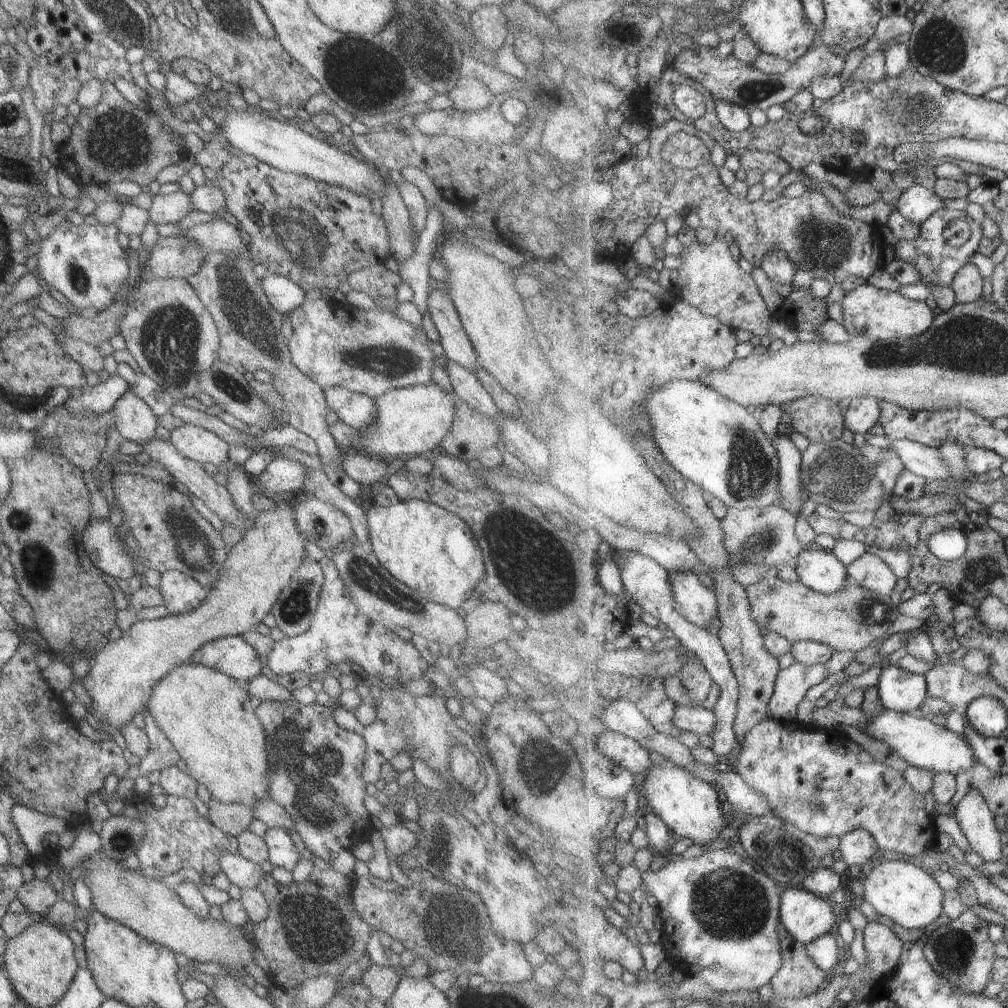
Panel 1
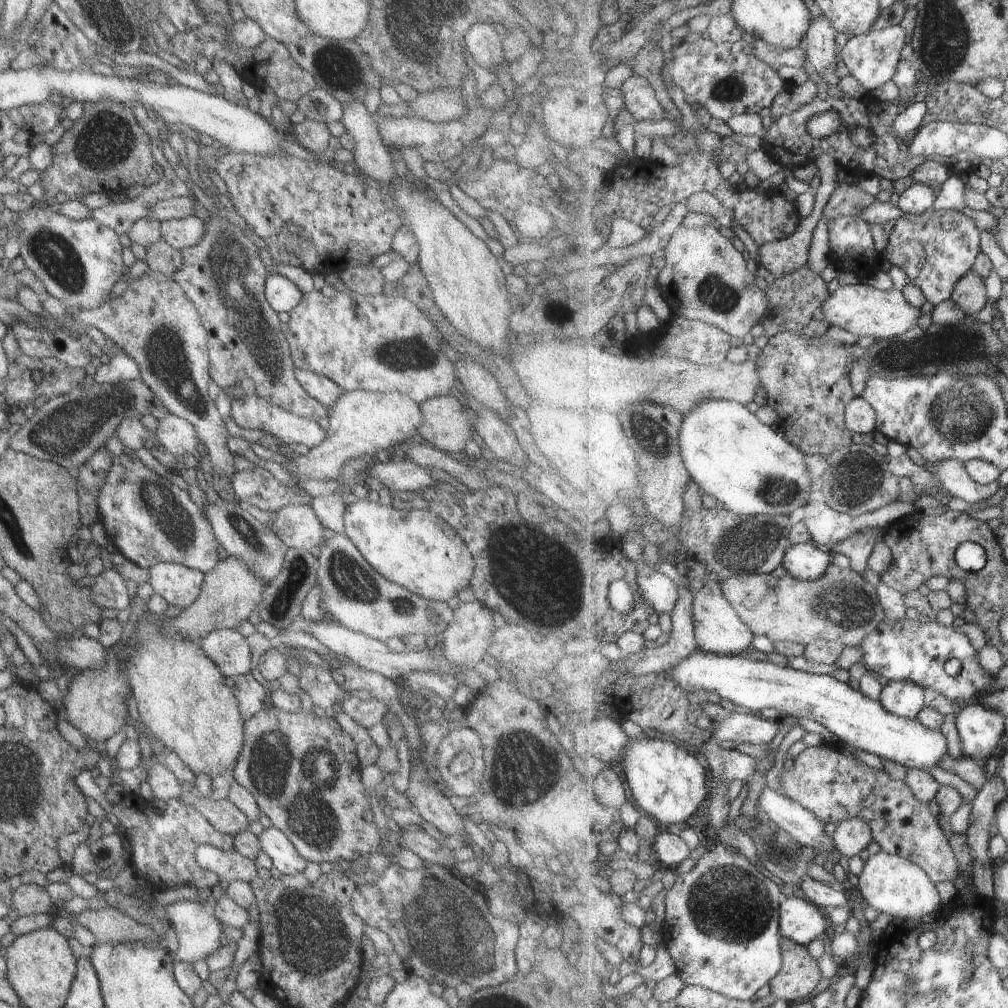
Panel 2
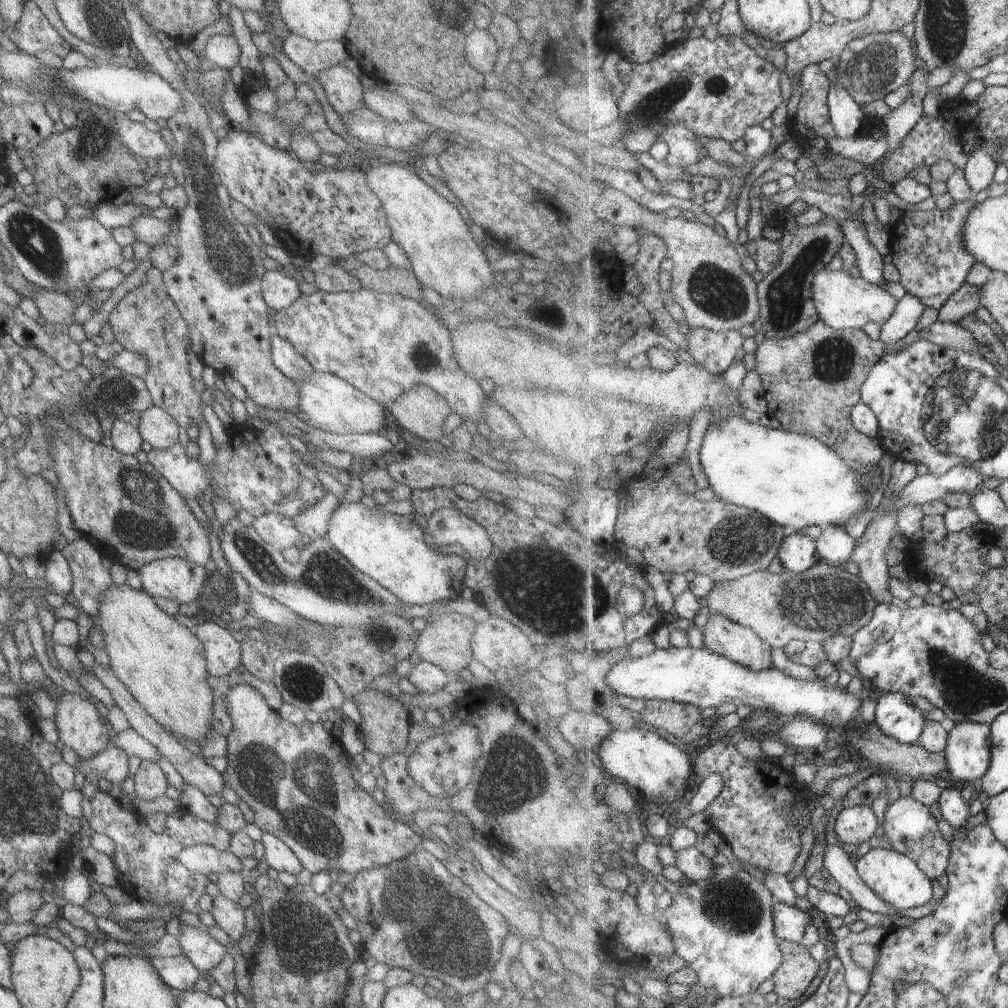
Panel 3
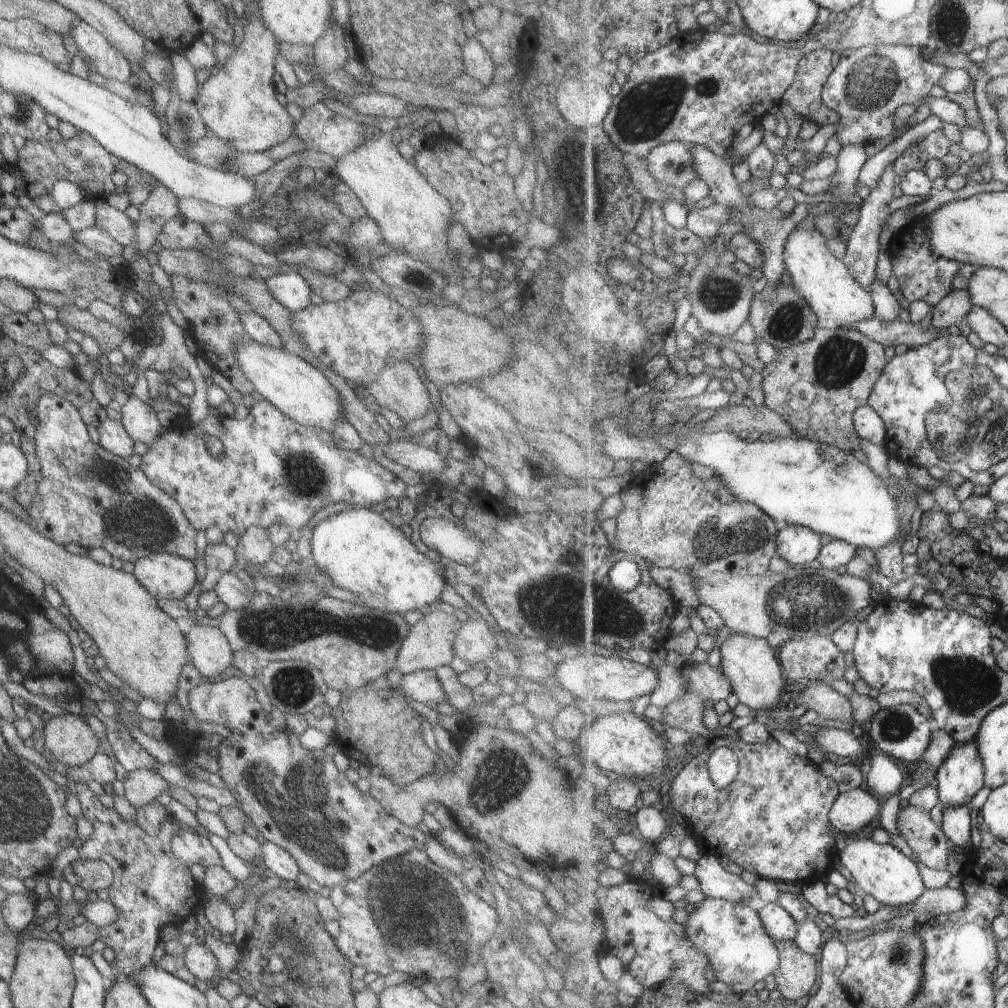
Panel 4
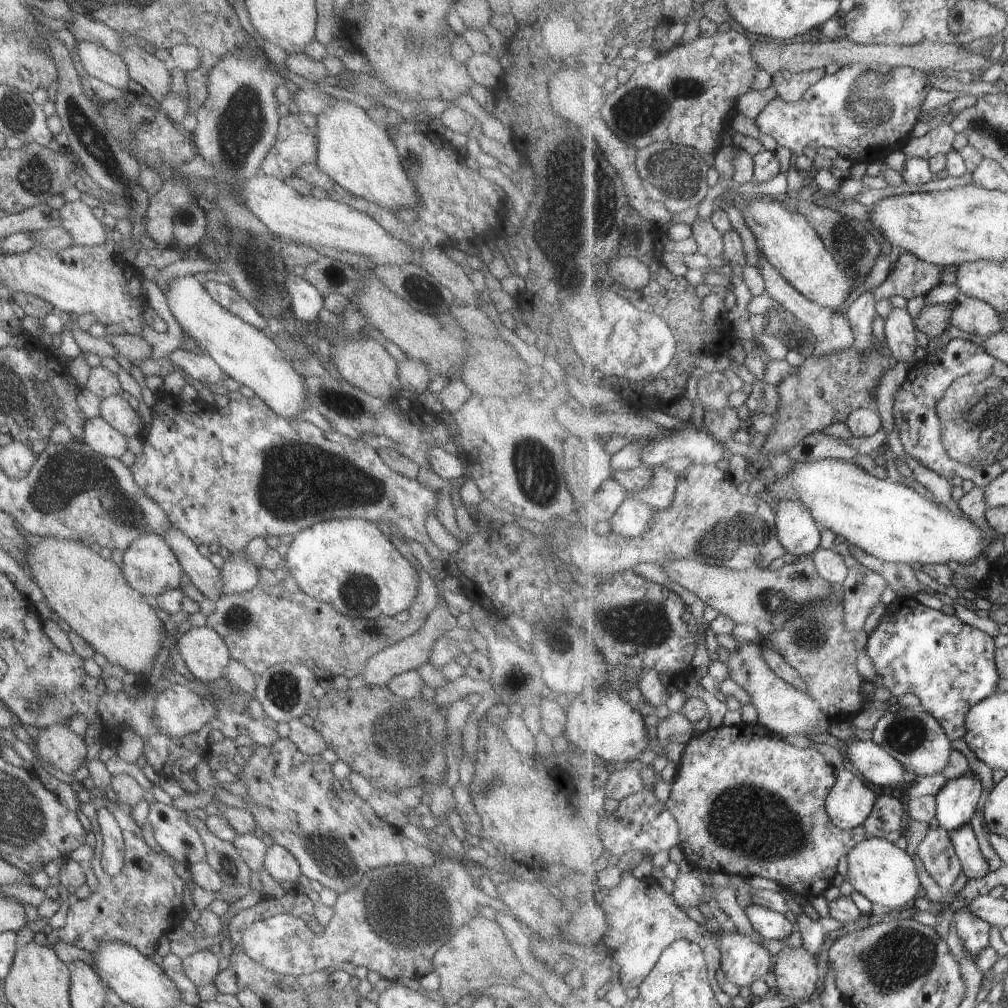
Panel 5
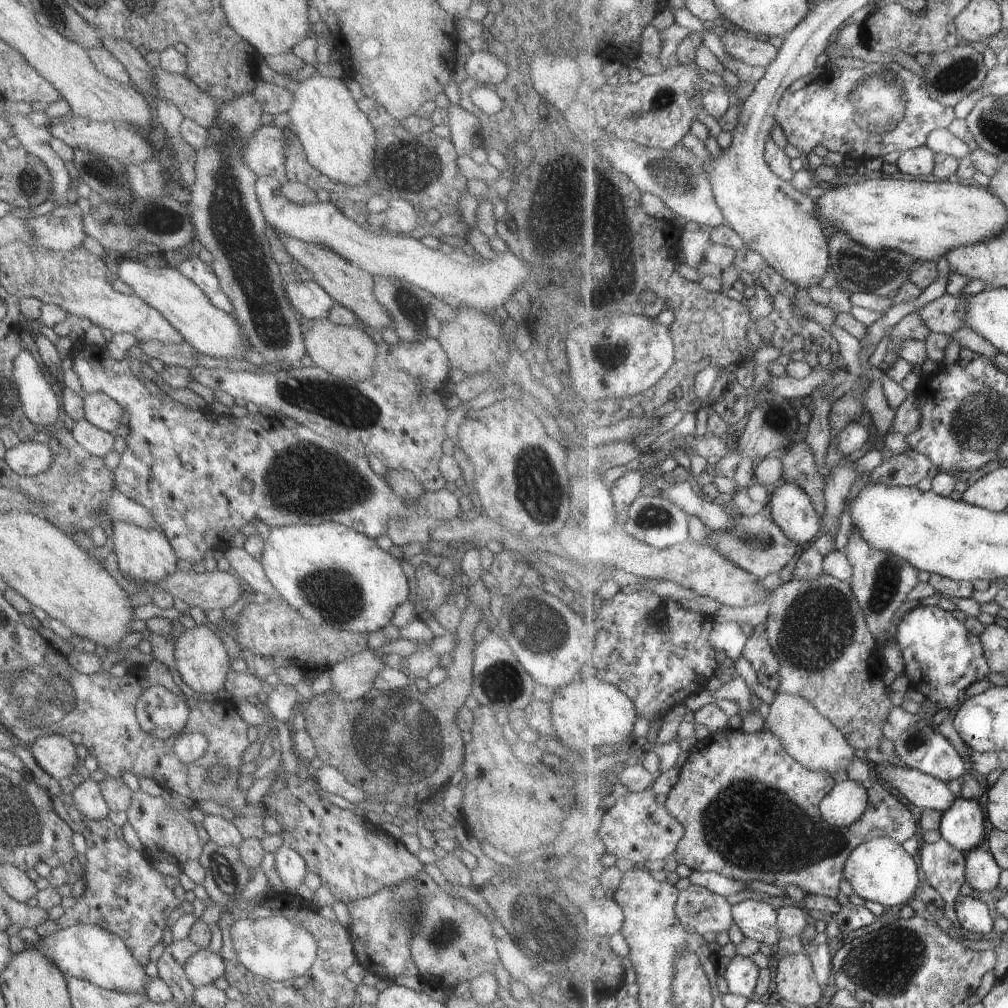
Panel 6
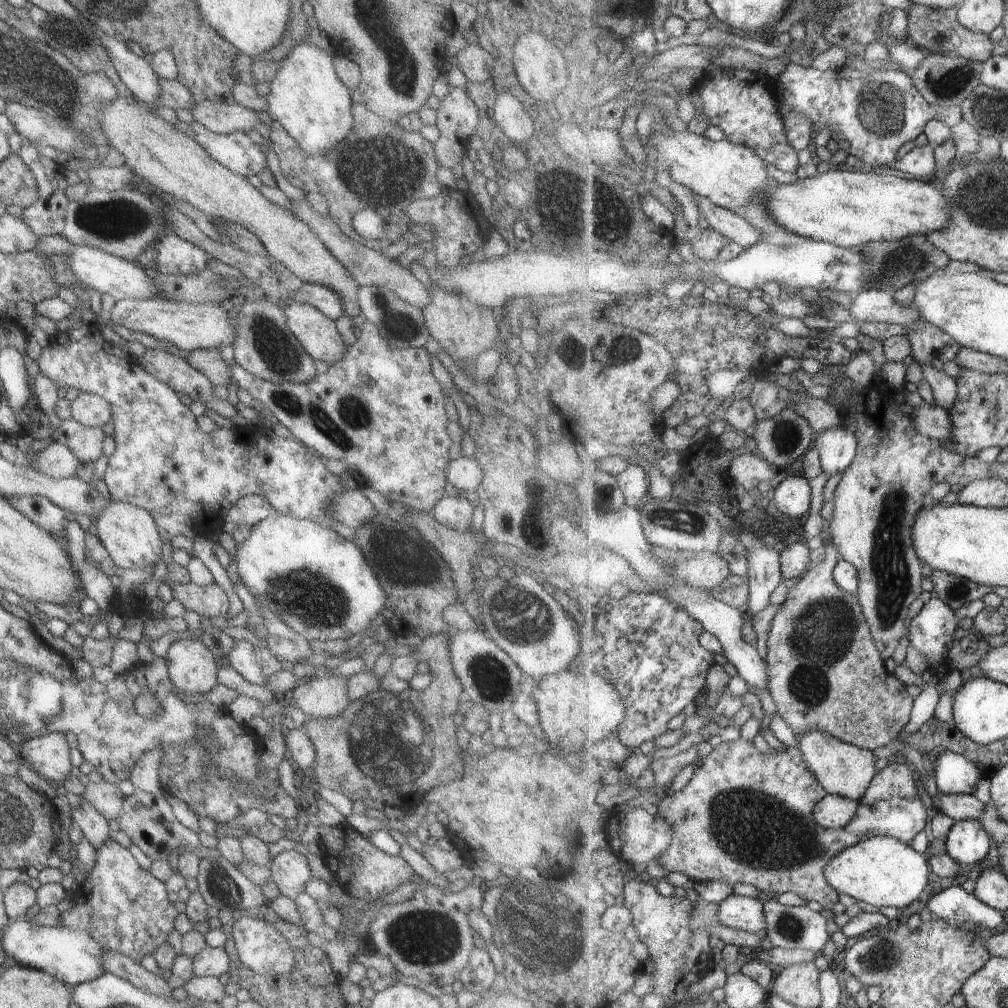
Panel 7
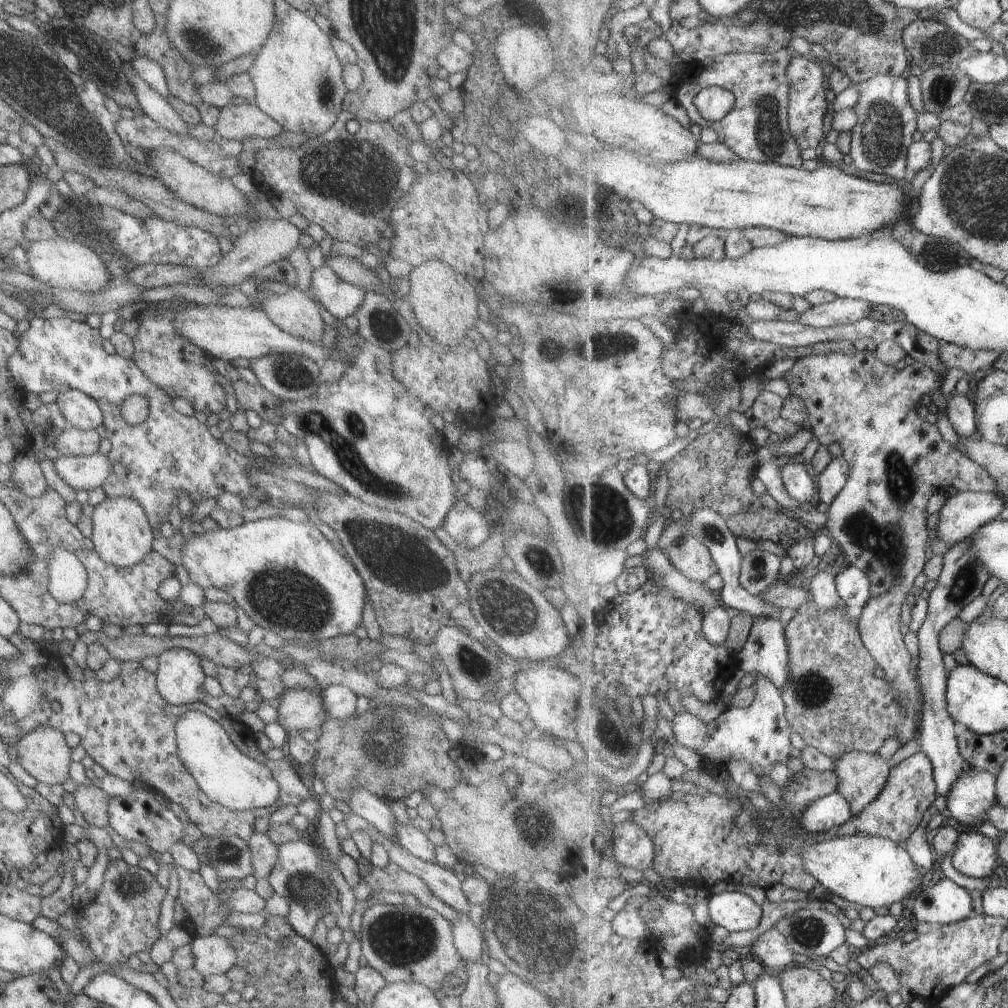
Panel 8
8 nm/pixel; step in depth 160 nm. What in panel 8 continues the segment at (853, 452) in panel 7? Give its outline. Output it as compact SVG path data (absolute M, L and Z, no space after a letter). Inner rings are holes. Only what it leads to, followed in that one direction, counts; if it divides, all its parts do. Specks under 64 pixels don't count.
M844 455L834 458L827 468L818 474L818 496L827 506L837 498L849 480L850 464Z

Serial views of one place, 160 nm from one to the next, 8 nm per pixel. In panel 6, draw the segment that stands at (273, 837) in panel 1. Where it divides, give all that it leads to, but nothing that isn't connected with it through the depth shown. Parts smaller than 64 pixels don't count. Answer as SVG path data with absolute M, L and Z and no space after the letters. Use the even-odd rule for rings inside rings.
M285 844L280 845L273 854L273 868L279 880L286 887L284 894L296 896L295 888L303 881L307 873L304 860Z

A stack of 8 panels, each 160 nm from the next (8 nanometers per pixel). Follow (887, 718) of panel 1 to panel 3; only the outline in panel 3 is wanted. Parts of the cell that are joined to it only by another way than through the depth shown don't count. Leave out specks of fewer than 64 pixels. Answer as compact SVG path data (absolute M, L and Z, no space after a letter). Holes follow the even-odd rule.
M691 646L657 649L650 655L641 656L631 659L620 659L615 662L614 669L610 675L610 683L614 688L615 696L629 696L632 699L663 699L677 701L695 705L701 709L707 706L719 706L723 702L733 702L737 707L744 704L759 710L772 710L777 712L779 718L809 718L816 720L818 723L824 723L829 728L832 726L840 726L859 716L861 710L862 697L855 696L851 692L847 692L845 687L836 684L829 688L825 684L824 678L816 678L812 680L801 680L793 678L789 674L785 674L779 668L771 667L768 669L754 669L747 665L742 665L731 660L729 657L723 656L715 651L711 651L707 647L696 649Z

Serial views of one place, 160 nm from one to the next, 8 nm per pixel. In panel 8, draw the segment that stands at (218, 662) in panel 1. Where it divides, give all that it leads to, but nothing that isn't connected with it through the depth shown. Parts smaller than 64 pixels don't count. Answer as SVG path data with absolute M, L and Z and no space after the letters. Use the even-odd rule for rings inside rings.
M171 647L156 657L156 689L165 702L186 705L209 695L204 689L207 676L200 665L200 658L194 652Z

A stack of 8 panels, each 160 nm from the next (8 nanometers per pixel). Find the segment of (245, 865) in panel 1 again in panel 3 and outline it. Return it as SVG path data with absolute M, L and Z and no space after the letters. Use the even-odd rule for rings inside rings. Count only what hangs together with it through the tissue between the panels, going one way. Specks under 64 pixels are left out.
M208 844L193 845L180 850L177 860L192 873L204 875L223 871L242 873L241 863L227 849L218 850Z

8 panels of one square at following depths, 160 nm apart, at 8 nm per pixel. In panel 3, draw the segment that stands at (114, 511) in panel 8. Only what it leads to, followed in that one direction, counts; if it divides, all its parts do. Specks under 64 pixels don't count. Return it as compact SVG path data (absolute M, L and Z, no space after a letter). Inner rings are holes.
M179 557L155 559L136 570L142 590L154 598L166 598L178 605L200 596L206 581L205 569Z

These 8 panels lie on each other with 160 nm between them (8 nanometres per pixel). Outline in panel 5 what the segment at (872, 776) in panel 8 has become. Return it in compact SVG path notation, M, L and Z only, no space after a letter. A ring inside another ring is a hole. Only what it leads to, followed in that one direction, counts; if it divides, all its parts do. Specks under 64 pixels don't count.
M740 641L738 650L730 652L728 660L724 662L730 672L730 679L749 693L756 722L780 737L801 735L811 739L813 734L825 734L831 724L830 717L809 693L776 676L765 662L761 648L757 644Z

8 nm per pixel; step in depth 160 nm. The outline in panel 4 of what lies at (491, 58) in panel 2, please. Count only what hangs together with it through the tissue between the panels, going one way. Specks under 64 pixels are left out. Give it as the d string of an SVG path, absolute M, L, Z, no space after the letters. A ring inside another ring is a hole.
M469 37L463 43L461 56L464 66L464 78L481 81L481 84L489 84L495 70L495 64L490 59L484 46L477 42L475 37Z

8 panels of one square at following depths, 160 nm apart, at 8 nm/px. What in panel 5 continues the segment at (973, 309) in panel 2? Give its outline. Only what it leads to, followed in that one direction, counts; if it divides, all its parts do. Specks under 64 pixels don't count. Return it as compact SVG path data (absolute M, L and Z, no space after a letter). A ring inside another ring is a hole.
M960 300L953 302L953 304L940 303L925 305L922 310L918 312L915 319L915 326L924 334L927 334L929 339L939 338L945 330L950 328L951 312L953 308L959 304Z

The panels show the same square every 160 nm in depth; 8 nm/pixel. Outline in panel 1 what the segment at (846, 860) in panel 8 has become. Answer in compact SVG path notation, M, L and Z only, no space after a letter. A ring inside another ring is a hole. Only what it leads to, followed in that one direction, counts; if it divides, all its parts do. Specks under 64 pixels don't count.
M910 859L885 860L868 873L864 882L865 899L874 910L888 916L894 923L909 930L919 930L935 922L944 913L944 890L924 868L920 868Z

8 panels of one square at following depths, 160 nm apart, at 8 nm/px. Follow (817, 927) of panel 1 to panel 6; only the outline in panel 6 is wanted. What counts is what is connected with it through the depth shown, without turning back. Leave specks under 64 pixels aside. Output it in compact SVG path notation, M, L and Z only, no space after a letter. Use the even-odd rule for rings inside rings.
M752 899L744 900L732 906L734 922L747 938L766 942L770 946L777 944L782 932L779 926L778 910L773 905Z

